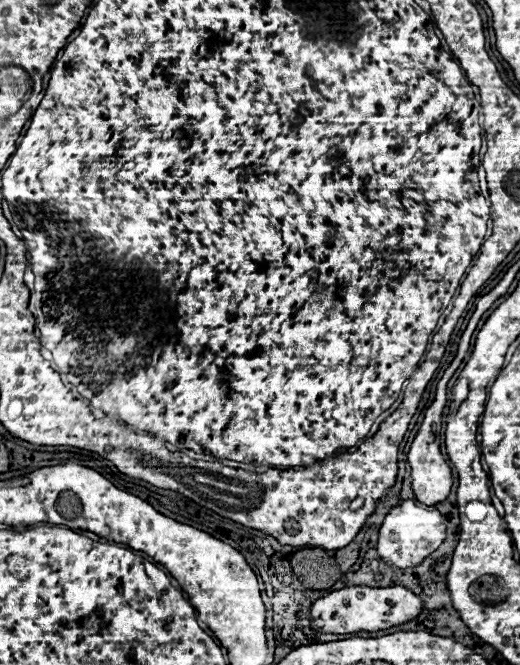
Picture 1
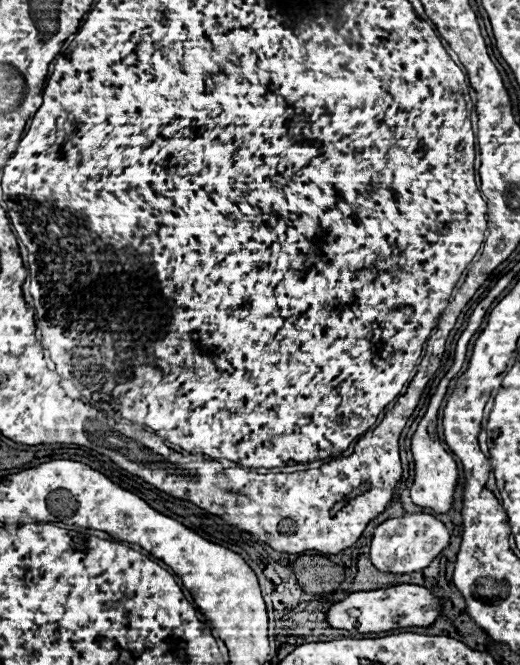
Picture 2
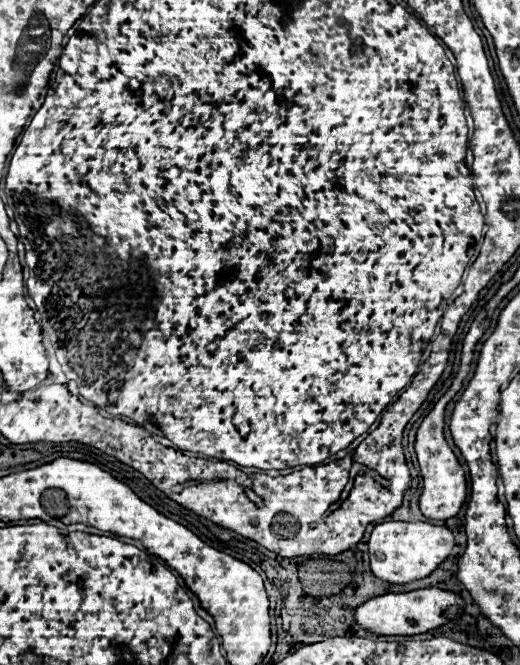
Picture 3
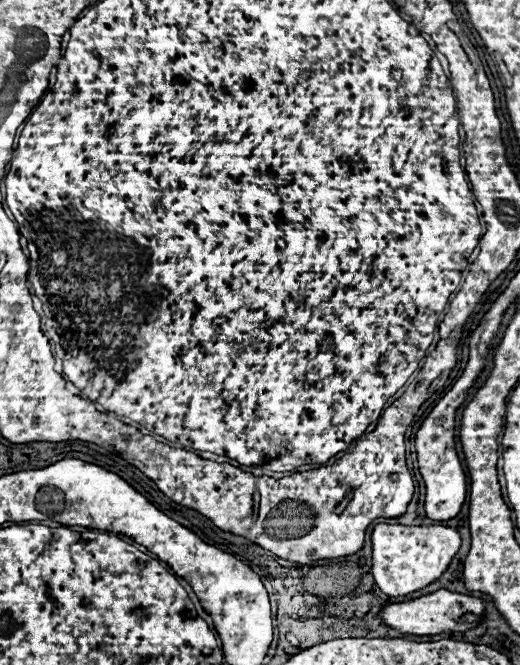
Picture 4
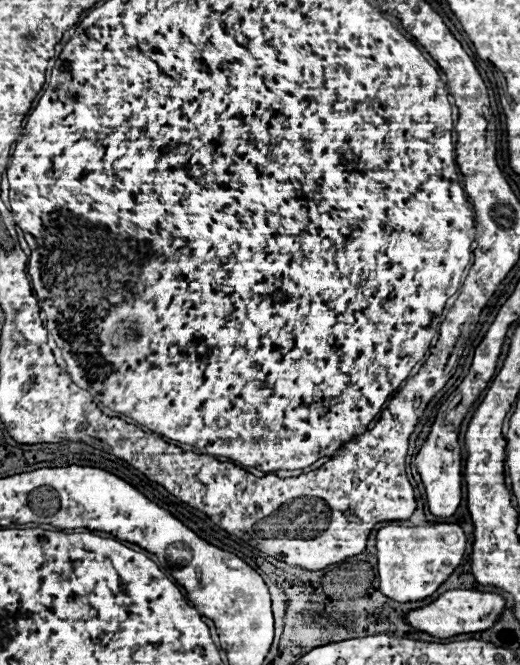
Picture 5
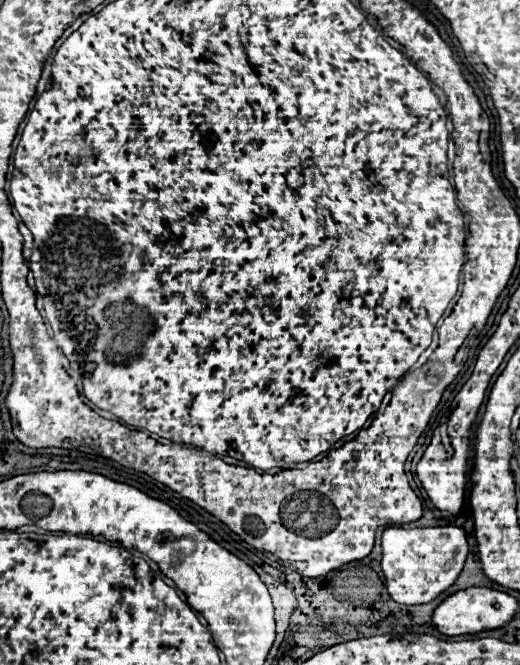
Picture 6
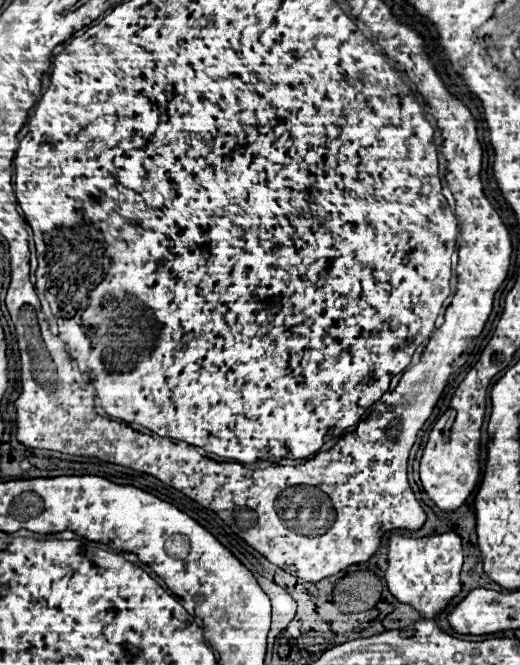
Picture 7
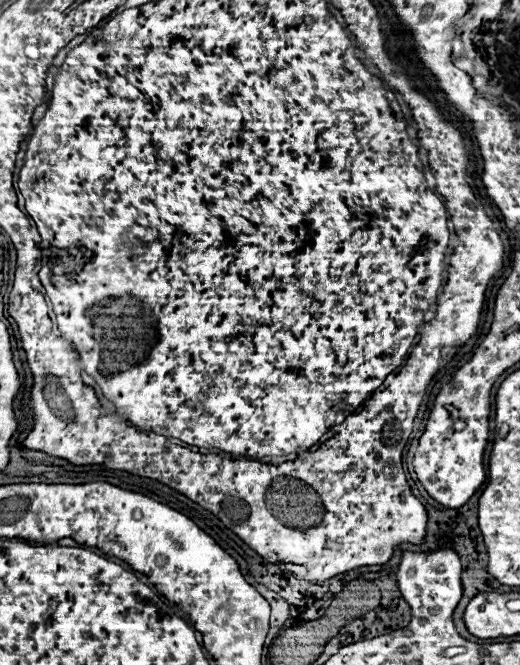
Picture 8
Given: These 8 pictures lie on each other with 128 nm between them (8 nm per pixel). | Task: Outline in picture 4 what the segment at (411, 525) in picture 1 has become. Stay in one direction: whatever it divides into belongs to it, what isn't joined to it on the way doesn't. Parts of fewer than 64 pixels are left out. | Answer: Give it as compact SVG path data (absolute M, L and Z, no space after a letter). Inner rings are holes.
M378 524L372 532L372 574L378 588L388 596L406 596L436 582L458 554L462 538L450 526L402 526Z

